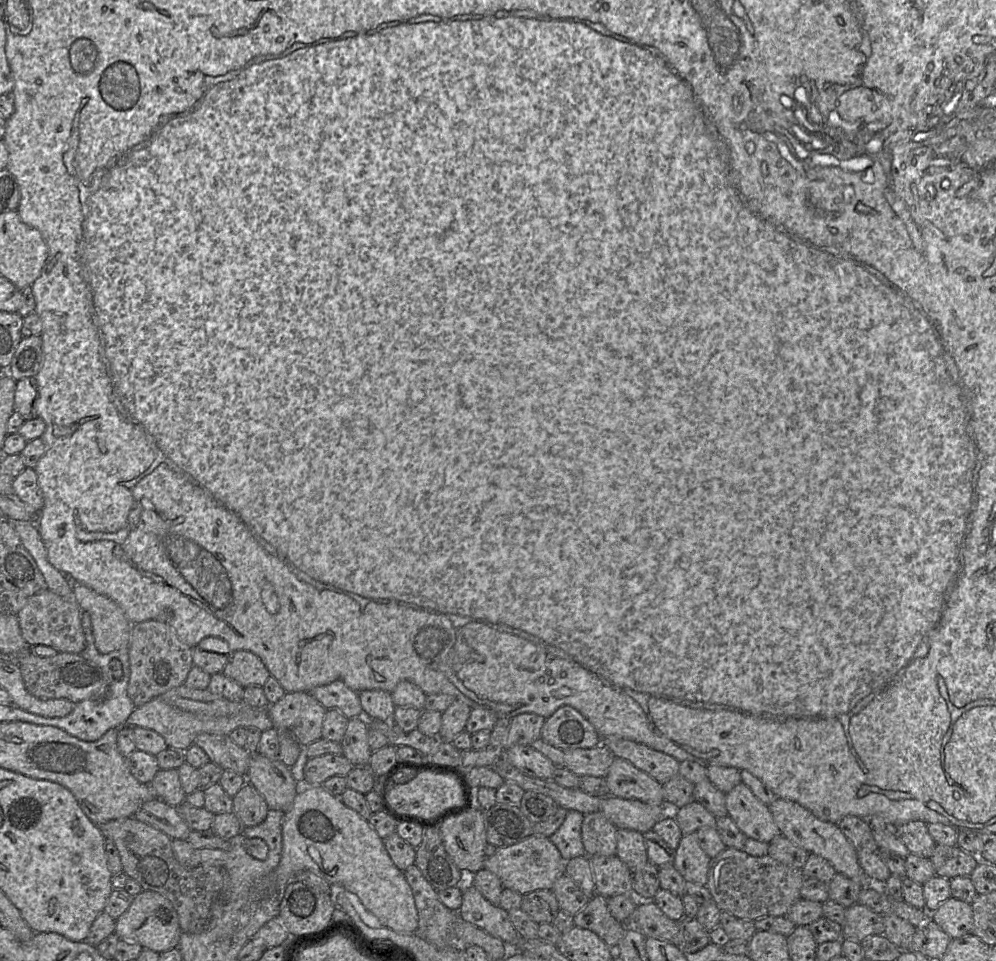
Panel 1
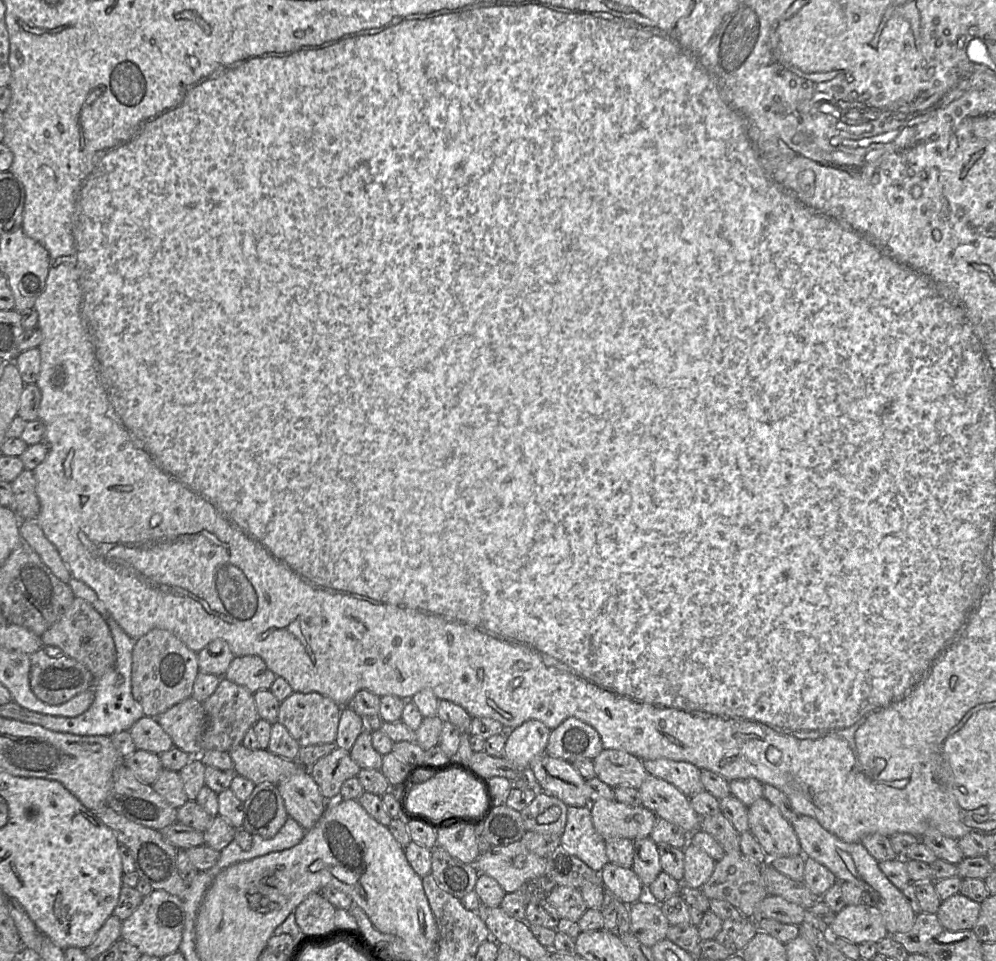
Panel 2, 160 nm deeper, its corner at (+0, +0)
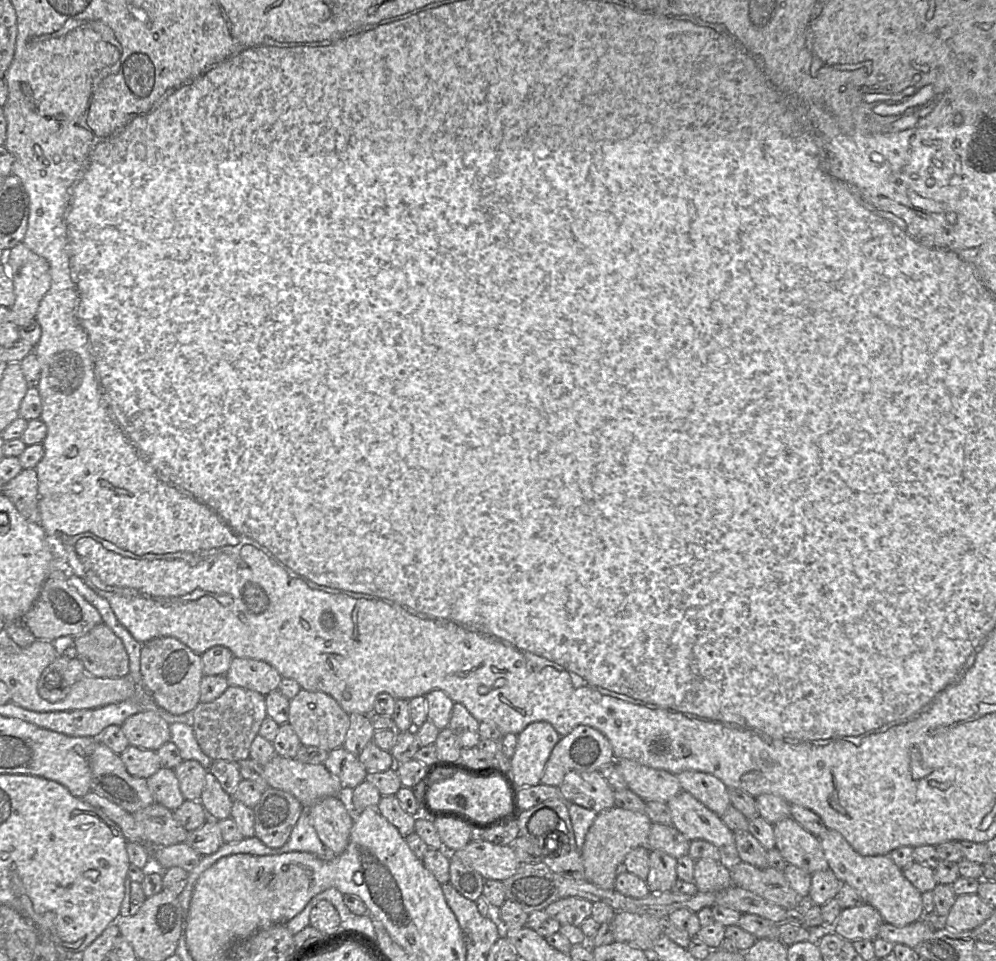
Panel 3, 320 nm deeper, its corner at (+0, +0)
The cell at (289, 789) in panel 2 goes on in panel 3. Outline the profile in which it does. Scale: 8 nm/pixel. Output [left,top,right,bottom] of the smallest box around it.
[305,796,354,855]

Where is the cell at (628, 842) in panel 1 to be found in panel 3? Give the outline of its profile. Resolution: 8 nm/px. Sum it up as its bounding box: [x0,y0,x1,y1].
[645,850,677,893]

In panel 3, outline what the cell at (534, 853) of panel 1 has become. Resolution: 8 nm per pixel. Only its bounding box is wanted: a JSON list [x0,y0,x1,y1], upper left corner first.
[447,841,520,881]

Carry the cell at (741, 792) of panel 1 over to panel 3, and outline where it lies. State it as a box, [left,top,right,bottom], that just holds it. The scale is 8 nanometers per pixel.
[773,817,829,874]

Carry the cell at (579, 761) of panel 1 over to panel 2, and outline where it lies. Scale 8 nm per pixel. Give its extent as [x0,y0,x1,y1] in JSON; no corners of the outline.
[594,749,649,789]

